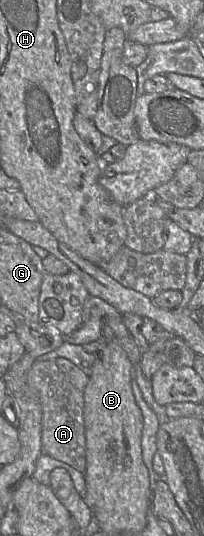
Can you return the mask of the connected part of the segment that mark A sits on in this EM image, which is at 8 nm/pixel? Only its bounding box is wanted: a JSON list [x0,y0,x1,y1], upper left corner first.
[28,358,89,474]

